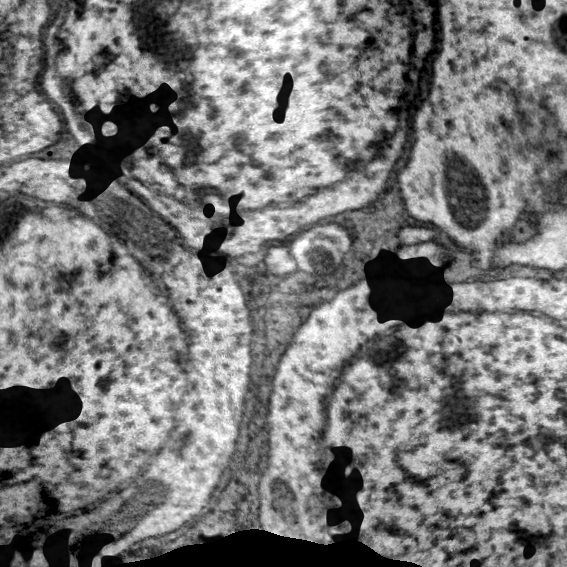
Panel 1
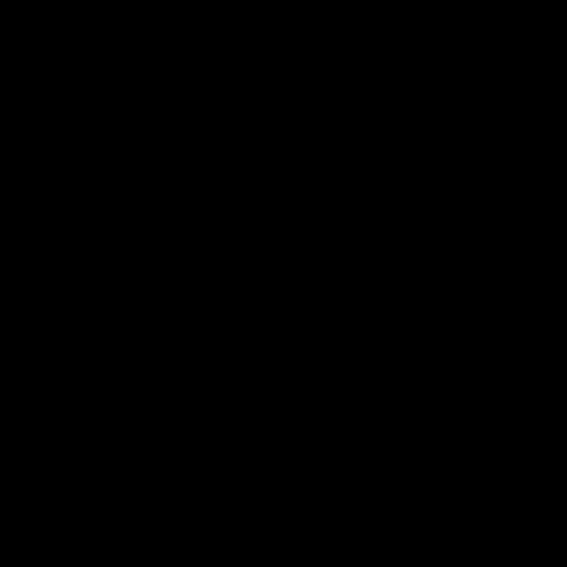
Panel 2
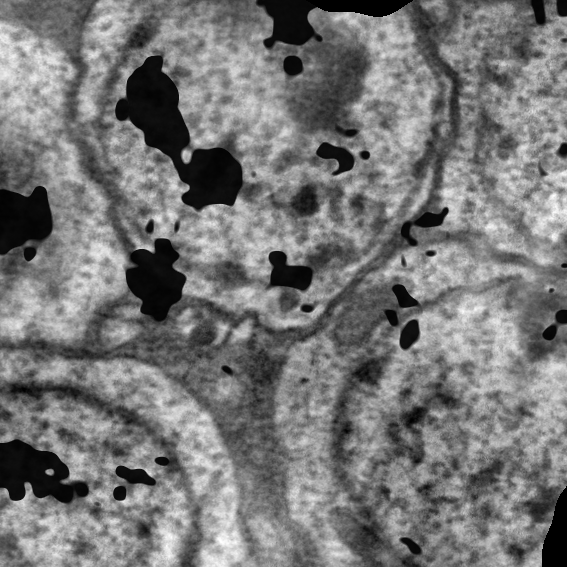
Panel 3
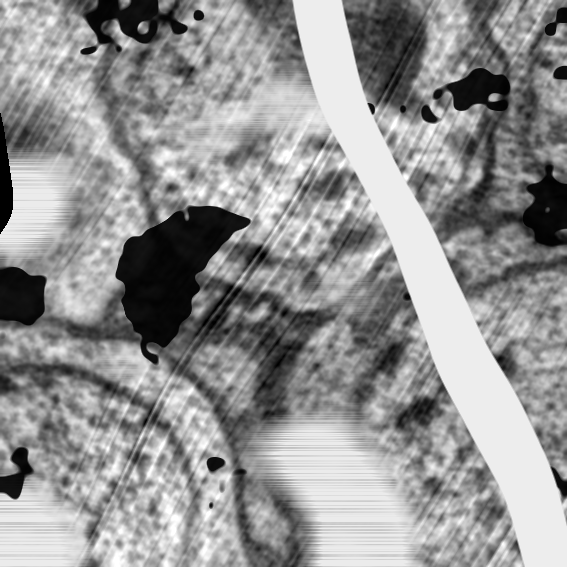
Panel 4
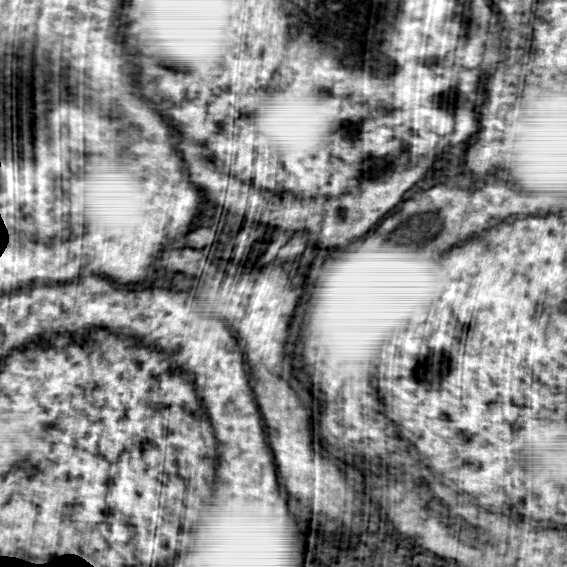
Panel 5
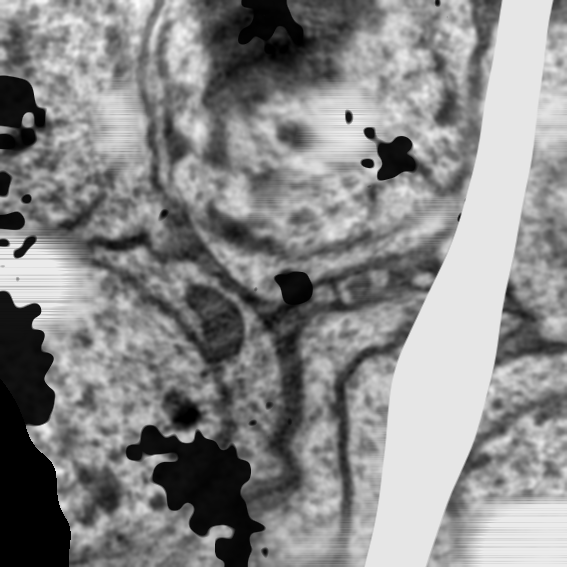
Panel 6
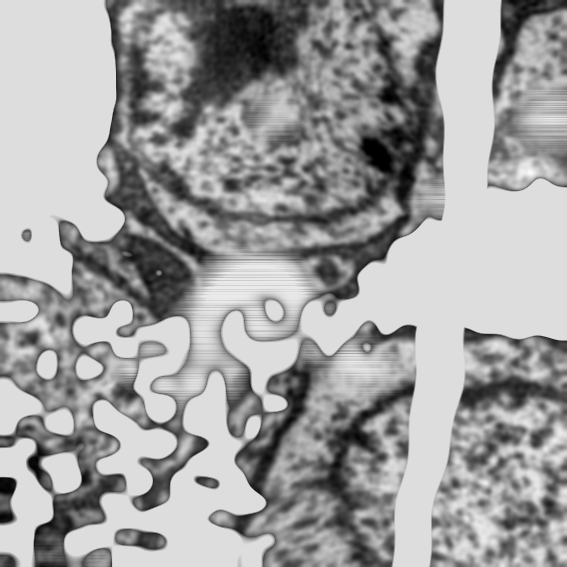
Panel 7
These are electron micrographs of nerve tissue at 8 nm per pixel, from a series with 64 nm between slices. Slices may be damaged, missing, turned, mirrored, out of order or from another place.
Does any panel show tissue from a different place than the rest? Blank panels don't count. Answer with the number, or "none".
none

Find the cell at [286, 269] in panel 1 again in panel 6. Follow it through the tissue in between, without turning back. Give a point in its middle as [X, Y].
[320, 293]

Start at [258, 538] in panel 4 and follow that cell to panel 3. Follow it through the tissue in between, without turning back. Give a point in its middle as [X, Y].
[261, 528]

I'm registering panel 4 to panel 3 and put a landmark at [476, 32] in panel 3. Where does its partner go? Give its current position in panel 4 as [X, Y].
[530, 16]

